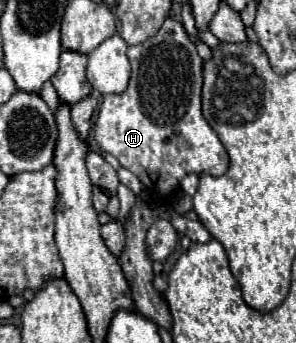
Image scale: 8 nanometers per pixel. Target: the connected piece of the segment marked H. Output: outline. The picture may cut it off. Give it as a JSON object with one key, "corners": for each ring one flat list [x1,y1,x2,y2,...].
{"corners":[[167,18,153,38,131,46,127,58,131,62,127,90,123,94,103,96,93,126,93,138,99,148,113,154,123,168,131,170,159,204,175,196,179,190,177,182,191,172,225,174,229,156,201,114,203,60,183,24]]}

